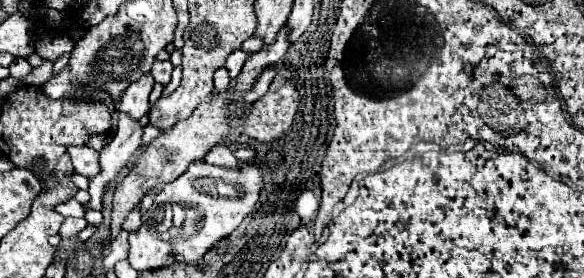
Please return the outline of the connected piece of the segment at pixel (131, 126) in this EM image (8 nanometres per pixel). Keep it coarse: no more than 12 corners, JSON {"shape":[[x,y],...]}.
{"shape":[[120,113],[100,153],[86,209],[102,209],[106,185],[142,145],[144,127]]}

